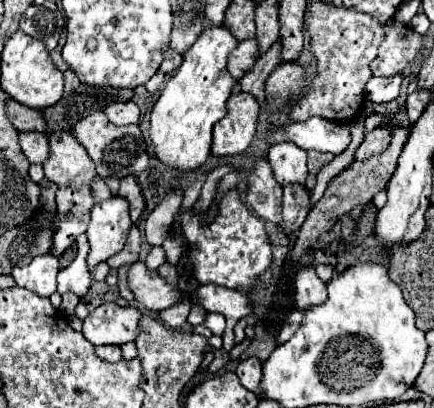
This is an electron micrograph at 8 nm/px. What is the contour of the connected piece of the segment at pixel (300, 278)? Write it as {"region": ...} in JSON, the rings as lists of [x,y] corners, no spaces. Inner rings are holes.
{"region":[[[304,266],[296,272],[296,306],[306,310],[326,300],[326,284],[316,276],[314,266]]]}

